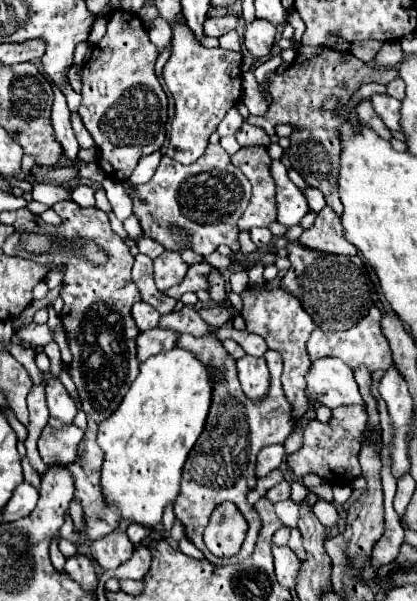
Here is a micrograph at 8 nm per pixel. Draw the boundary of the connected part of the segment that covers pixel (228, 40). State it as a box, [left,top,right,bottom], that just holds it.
[219,31,241,51]

